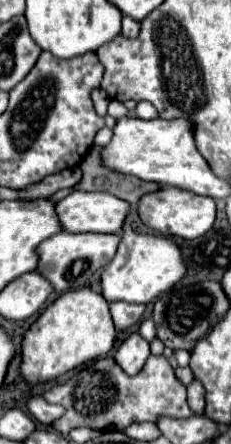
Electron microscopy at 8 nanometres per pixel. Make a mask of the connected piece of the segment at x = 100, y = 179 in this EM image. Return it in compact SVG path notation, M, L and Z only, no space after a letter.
M101 147L91 149L91 153L81 161L83 179L77 185L83 191L105 191L111 193L131 205L137 205L139 199L147 193L155 193L159 189L157 183L139 181L133 175L121 175L105 169L101 165Z

